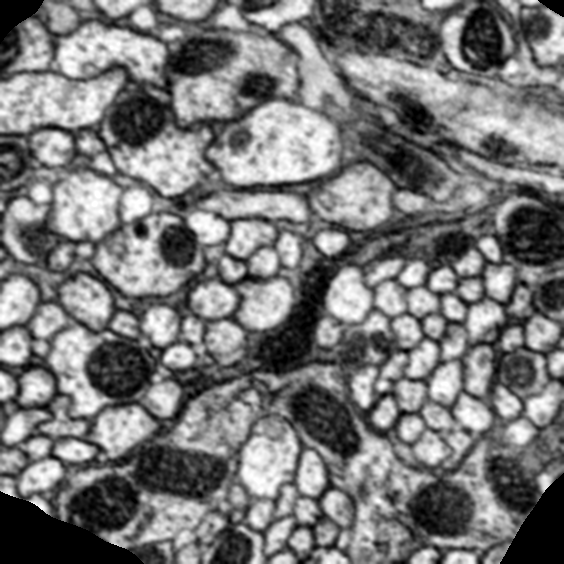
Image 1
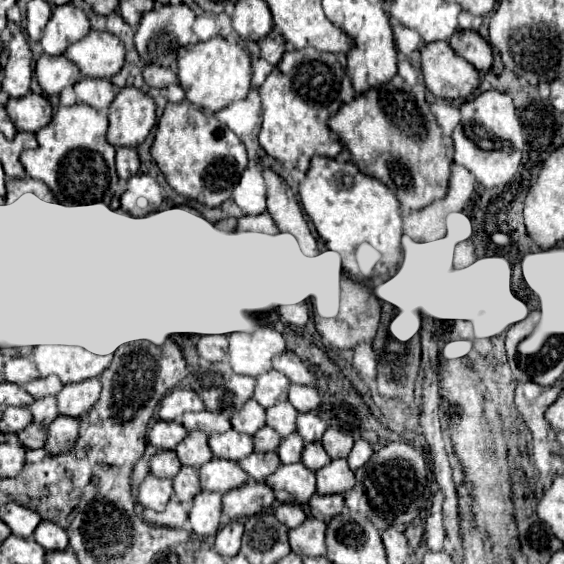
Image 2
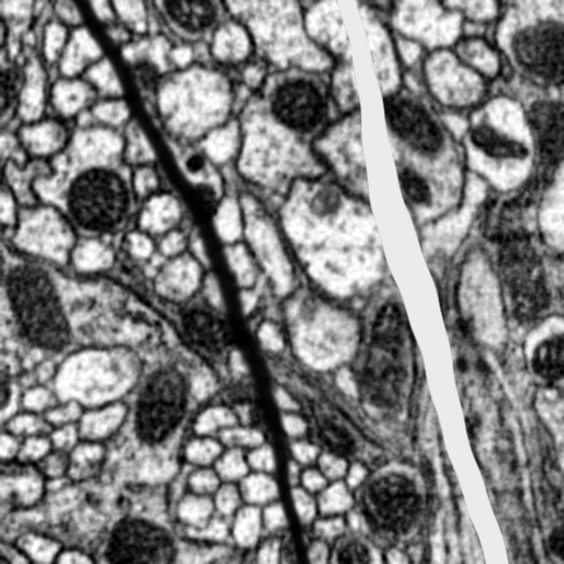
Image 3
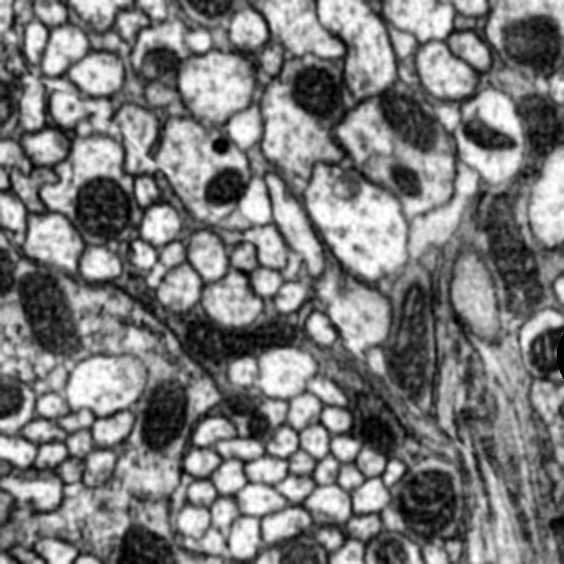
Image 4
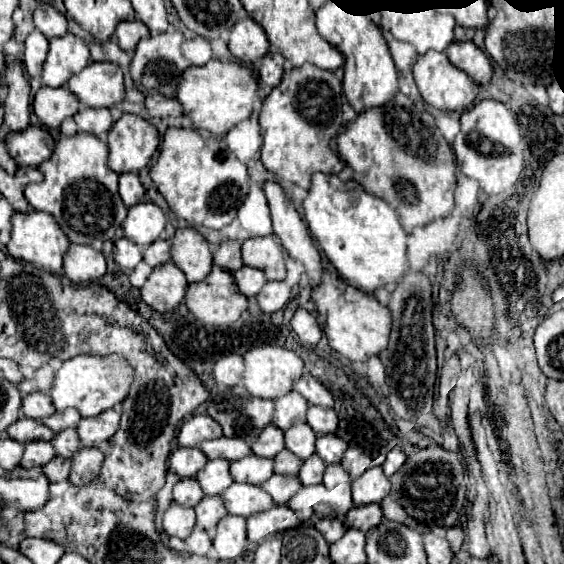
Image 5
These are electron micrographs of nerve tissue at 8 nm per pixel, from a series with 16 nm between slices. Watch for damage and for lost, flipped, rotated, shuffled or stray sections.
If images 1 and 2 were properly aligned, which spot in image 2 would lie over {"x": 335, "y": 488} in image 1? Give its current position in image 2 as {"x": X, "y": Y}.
{"x": 76, "y": 424}

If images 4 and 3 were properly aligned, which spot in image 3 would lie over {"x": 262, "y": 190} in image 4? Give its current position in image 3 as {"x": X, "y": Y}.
{"x": 233, "y": 208}

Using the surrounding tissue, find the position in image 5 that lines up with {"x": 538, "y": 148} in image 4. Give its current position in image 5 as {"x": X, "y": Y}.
{"x": 537, "y": 159}

